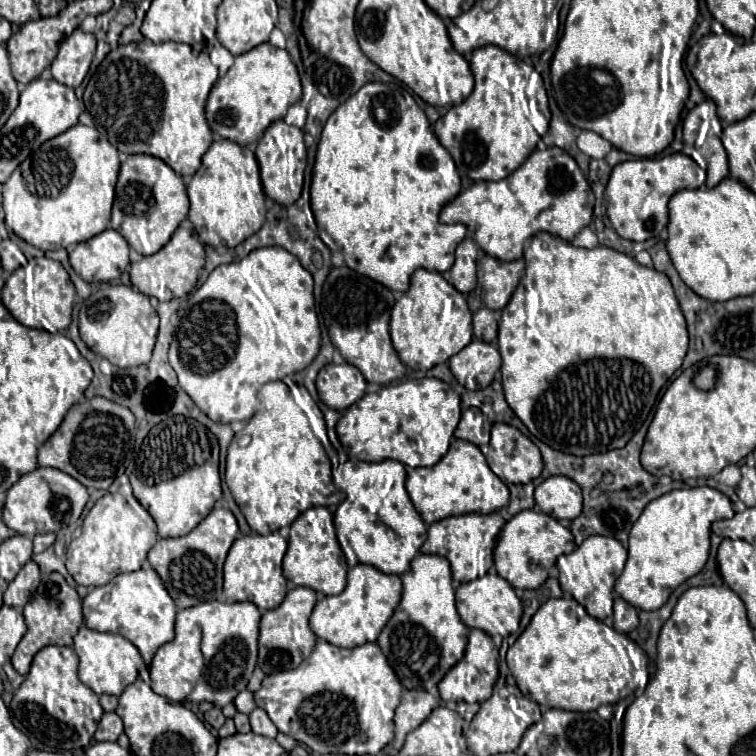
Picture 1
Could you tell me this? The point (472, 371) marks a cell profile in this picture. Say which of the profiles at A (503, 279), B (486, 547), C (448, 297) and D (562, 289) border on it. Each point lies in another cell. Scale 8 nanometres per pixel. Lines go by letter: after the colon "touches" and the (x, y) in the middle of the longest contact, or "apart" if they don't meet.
A: apart
B: apart
C: touches (460, 350)
D: touches (500, 357)

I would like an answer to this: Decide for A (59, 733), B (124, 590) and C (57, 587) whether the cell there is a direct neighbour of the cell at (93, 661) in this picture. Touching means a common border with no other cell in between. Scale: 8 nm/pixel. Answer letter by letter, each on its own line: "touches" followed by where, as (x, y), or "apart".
A: touches (79, 677)
B: touches (121, 636)
C: touches (75, 633)

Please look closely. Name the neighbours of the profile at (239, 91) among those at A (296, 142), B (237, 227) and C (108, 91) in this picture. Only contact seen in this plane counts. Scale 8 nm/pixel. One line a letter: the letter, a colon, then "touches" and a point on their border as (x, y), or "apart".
A: touches (266, 128)
B: touches (233, 141)
C: touches (204, 108)

